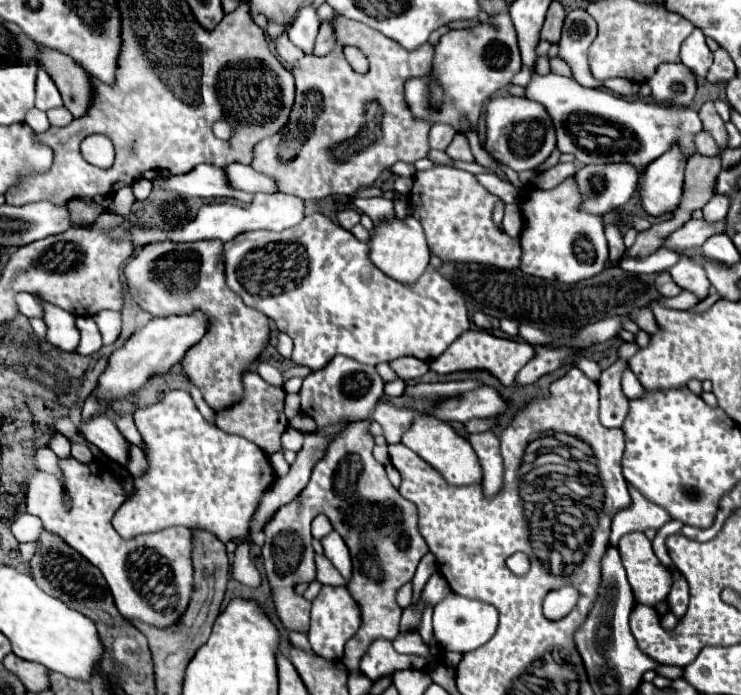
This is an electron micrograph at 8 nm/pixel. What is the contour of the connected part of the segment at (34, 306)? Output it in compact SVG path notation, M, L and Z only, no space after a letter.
M20 293L16 297L16 303L18 303L22 315L36 317L36 319L44 319L44 303L40 303L40 299L36 299L36 295Z

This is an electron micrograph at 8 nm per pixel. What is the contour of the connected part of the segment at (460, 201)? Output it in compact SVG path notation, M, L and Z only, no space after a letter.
M432 167L428 171L416 171L414 175L414 187L408 193L408 201L412 205L412 215L420 219L430 251L444 263L484 263L494 265L500 269L516 269L520 267L520 255L522 247L518 239L508 237L502 229L498 229L492 221L492 209L498 201L502 201L498 195L488 193L472 173L454 169L454 167Z

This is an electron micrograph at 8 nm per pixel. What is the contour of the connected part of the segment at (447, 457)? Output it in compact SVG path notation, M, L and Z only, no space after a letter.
M420 417L412 427L402 435L401 442L418 453L426 463L430 463L450 485L476 485L482 483L482 465L472 449L472 445L458 435L448 423L436 417Z

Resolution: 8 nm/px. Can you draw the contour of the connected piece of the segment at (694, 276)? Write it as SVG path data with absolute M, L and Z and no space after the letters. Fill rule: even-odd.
M682 259L674 267L670 267L670 275L682 289L694 293L700 301L708 297L710 281L706 277L706 271L700 265L696 265L688 259Z

